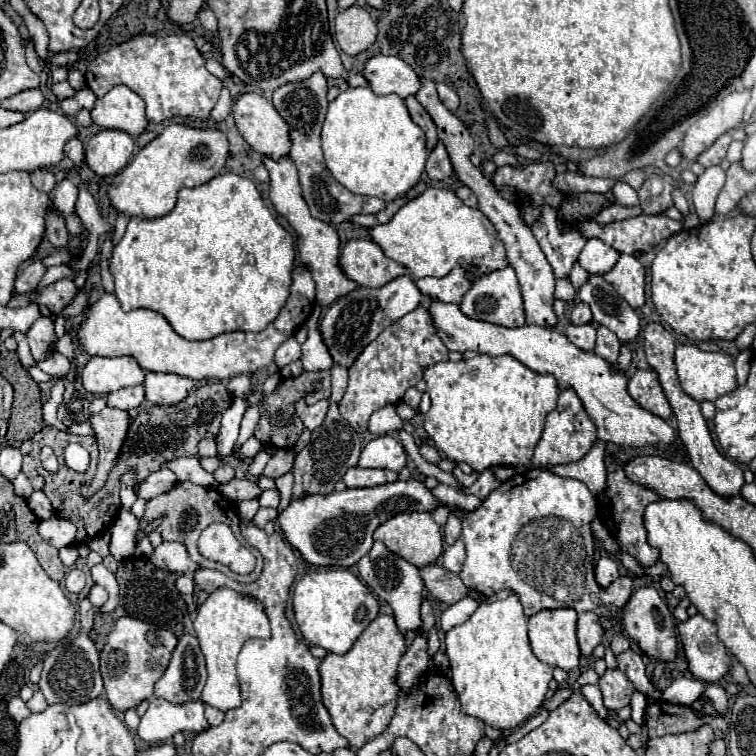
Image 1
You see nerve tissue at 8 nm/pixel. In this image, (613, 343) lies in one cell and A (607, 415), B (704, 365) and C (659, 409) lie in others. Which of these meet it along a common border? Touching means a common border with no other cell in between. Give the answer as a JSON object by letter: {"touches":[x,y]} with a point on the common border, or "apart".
{"A":{"touches":[604,358]},"B":"apart","C":"apart"}

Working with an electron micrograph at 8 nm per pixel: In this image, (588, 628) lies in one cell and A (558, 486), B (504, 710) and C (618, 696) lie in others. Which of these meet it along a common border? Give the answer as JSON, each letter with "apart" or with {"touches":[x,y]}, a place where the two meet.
{"A":{"touches":[592,611]},"B":"apart","C":"apart"}

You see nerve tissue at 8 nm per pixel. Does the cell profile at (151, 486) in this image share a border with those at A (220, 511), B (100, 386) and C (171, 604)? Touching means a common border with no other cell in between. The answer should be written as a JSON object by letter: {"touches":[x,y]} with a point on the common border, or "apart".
{"A":{"touches":[163,493]},"B":"apart","C":"apart"}

